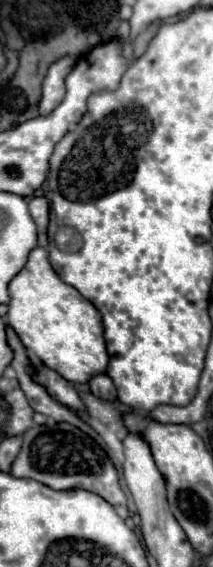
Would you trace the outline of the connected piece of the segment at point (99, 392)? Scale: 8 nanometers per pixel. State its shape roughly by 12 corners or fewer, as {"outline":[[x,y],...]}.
{"outline":[[108,375],[90,379],[90,391],[102,401],[116,401],[116,387]]}

